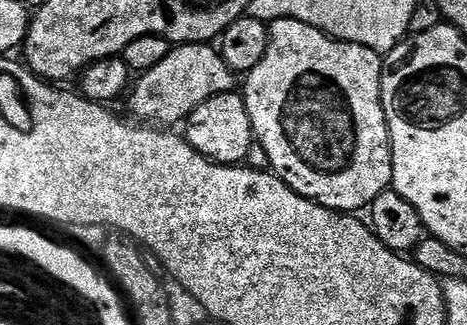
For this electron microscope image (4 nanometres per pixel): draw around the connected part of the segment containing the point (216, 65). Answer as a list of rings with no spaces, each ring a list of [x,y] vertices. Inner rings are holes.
[[[180,43],[154,67],[139,74],[140,82],[131,90],[132,109],[139,120],[160,127],[176,127],[188,118],[206,99],[216,93],[230,93],[237,88],[238,77],[208,43]],[[237,81],[237,85],[236,85]],[[180,121],[180,122],[179,122]]]

